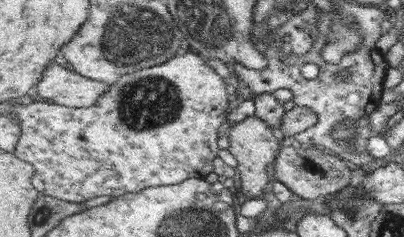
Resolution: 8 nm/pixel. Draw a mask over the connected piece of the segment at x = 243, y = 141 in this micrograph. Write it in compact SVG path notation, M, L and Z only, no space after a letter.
M252 115L252 117L244 119L242 123L231 127L228 135L231 140L229 151L237 160L237 171L242 179L240 193L248 197L248 200L260 198L264 193L264 187L268 187L268 183L270 183L270 167L275 165L276 157L282 149L280 141L276 139L270 125L256 115Z

